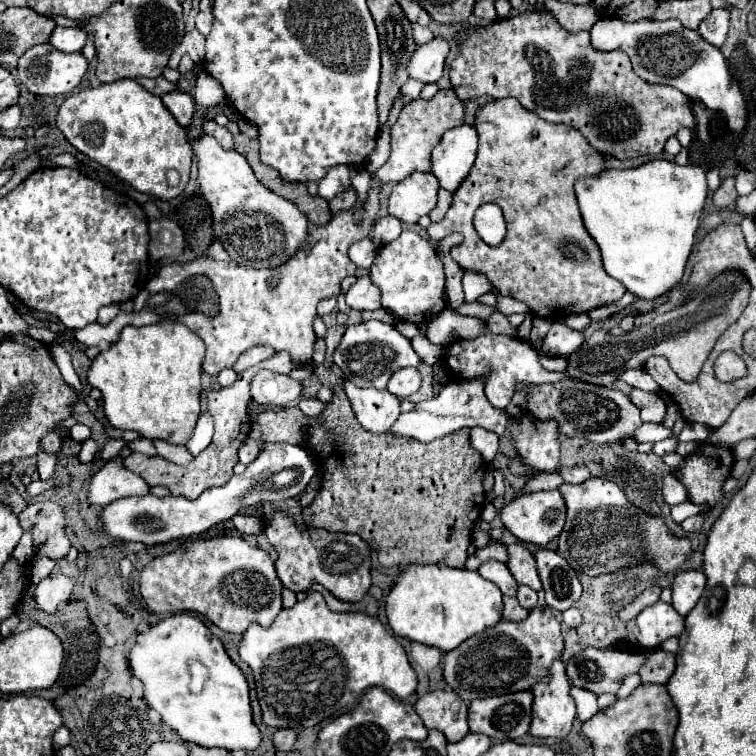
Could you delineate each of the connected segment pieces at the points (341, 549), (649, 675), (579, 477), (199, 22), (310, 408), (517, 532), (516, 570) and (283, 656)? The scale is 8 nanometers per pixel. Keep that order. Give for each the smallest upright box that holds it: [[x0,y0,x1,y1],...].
[[266,512,370,602],[640,650,676,684],[562,468,592,484],[195,12,213,36],[298,398,324,418],[500,490,566,546],[508,544,542,592],[240,592,416,728]]

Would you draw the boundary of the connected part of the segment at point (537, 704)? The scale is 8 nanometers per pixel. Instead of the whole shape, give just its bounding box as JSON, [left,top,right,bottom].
[530,662,576,738]

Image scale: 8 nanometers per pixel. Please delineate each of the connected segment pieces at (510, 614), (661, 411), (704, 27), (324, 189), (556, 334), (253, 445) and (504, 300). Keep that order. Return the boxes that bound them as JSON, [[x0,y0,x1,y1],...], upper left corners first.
[[504,598,528,622],[630,390,666,424],[698,8,730,48],[318,166,350,200],[542,322,584,356],[240,438,262,466],[492,288,528,316]]

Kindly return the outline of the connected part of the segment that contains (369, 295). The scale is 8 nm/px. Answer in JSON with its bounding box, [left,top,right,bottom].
[346,274,380,312]

